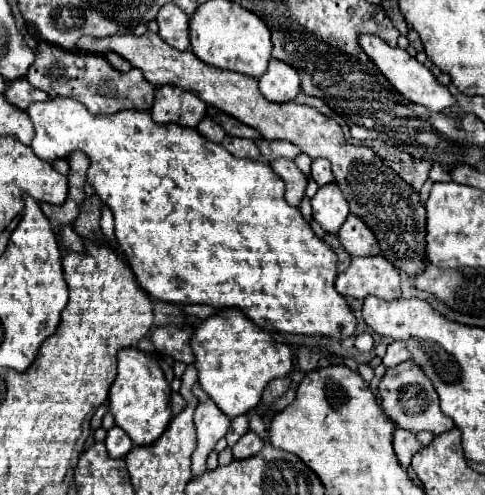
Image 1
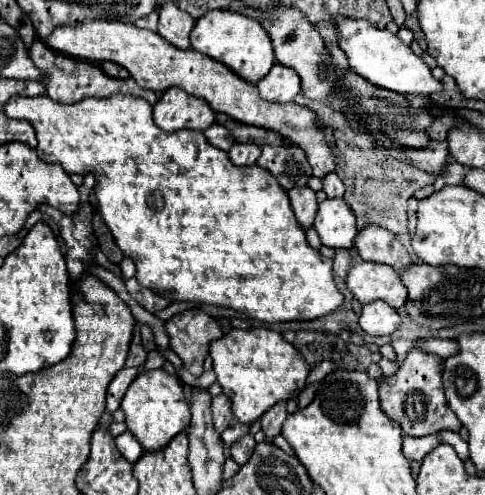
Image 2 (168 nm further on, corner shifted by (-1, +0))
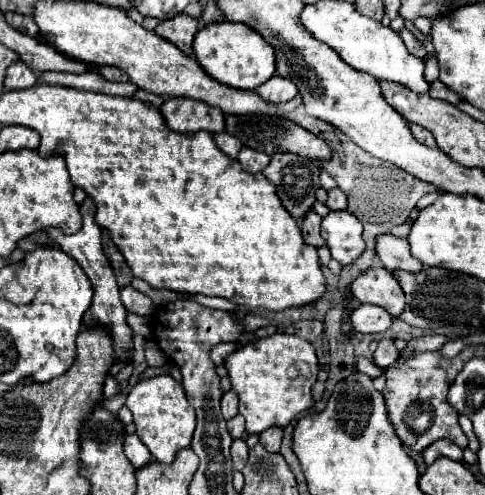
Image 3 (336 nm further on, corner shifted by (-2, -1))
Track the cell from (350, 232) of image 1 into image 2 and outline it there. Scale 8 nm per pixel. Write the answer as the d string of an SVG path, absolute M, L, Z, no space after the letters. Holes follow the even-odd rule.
M366 226L354 238L354 248L362 260L388 264L394 270L402 270L410 264L406 248L396 240L396 236L382 226Z

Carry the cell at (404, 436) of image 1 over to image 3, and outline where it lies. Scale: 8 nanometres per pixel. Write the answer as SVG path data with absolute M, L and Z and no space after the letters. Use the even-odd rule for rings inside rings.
M439 439L431 447L427 447L427 451L423 451L423 459L427 465L431 465L439 457L463 461L463 449L459 445L455 445L451 439Z

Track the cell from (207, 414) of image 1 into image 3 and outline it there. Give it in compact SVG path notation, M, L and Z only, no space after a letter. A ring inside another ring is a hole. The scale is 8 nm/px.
M231 389L231 391L227 391L225 395L223 395L223 399L221 399L221 411L223 411L223 417L225 419L231 419L233 415L237 415L239 413L239 397L235 395L235 391Z

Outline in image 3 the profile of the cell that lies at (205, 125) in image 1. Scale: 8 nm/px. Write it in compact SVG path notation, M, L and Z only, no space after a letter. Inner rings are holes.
M223 131L223 133L217 133L217 135L213 135L215 137L215 143L217 143L217 147L225 153L225 155L231 155L231 157L237 157L237 153L241 151L241 141L239 139L235 139L233 135L229 135L227 131Z

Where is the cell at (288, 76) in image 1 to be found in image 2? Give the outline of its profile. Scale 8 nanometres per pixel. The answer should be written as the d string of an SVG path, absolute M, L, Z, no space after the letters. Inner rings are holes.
M272 66L272 70L258 82L260 96L270 102L292 102L300 92L300 78L288 66Z

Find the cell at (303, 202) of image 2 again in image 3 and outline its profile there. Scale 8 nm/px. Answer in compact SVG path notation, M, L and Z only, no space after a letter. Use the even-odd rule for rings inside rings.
M309 211L307 217L301 221L303 239L305 239L309 245L313 245L313 247L323 247L323 245L325 245L323 237L319 235L319 231L321 231L321 221L323 221L323 219L321 219L315 211Z

